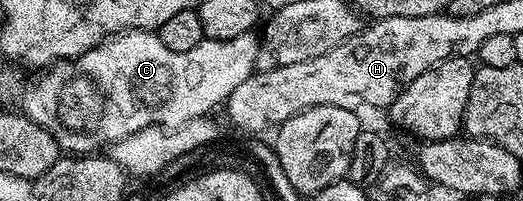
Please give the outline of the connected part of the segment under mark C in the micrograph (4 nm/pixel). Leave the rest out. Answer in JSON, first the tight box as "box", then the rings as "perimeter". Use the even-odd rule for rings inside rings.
{"box":[18,29,259,155],"perimeter":[[[128,29],[126,33],[116,33],[114,37],[108,37],[96,49],[85,51],[81,56],[69,61],[56,61],[46,71],[40,72],[38,74],[39,81],[24,87],[23,94],[19,97],[20,106],[18,105],[18,108],[24,117],[27,117],[33,123],[37,123],[37,127],[45,127],[45,131],[52,133],[55,142],[59,144],[59,148],[64,154],[91,155],[102,150],[99,148],[103,144],[106,146],[108,143],[120,141],[142,129],[178,127],[194,117],[208,116],[212,112],[210,109],[215,109],[218,105],[220,108],[226,102],[227,96],[233,91],[237,91],[237,87],[241,83],[245,83],[245,79],[249,79],[256,72],[255,60],[258,50],[259,37],[254,32],[237,35],[237,39],[225,39],[224,41],[208,41],[205,39],[201,43],[197,43],[197,47],[193,47],[193,51],[169,51],[169,47],[165,47],[165,43],[161,43],[158,32],[145,29]]]}

